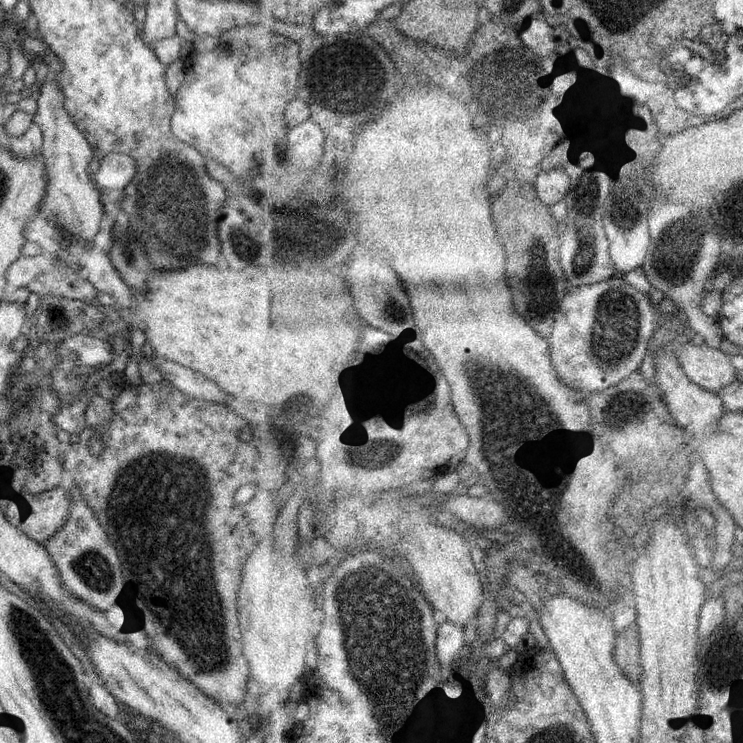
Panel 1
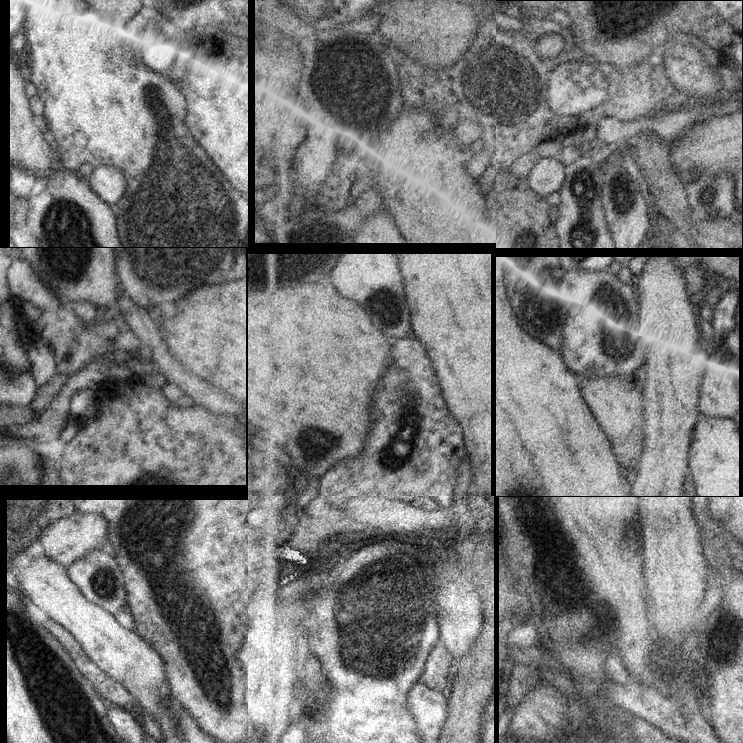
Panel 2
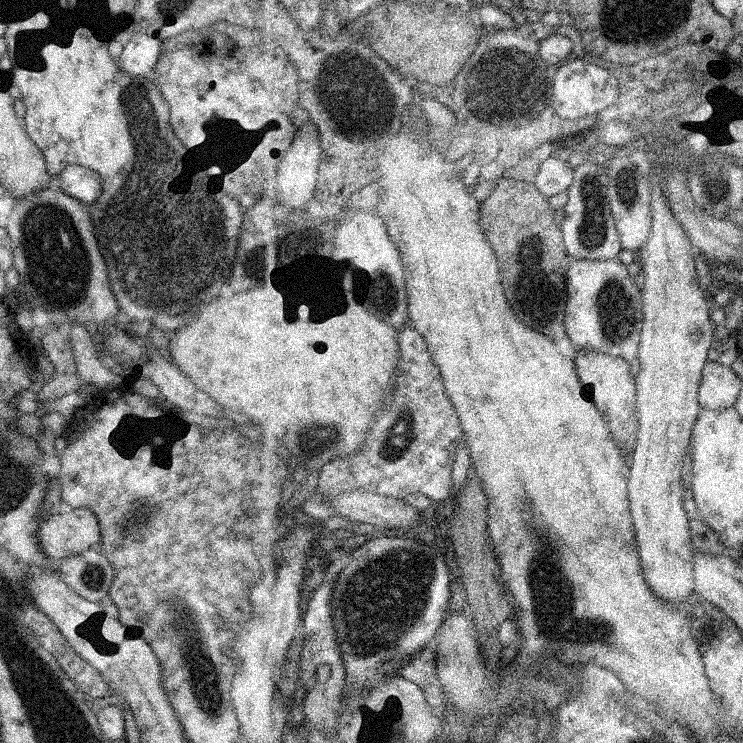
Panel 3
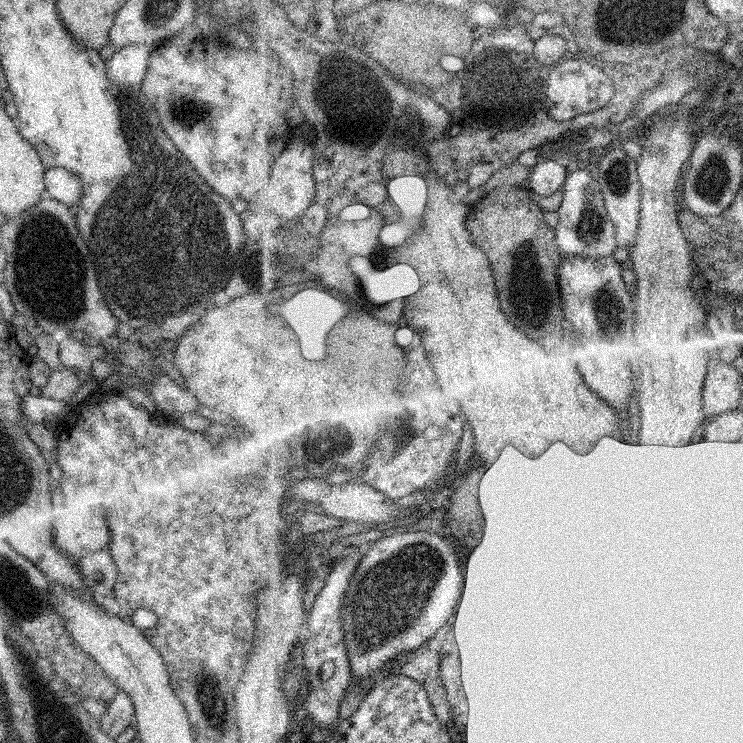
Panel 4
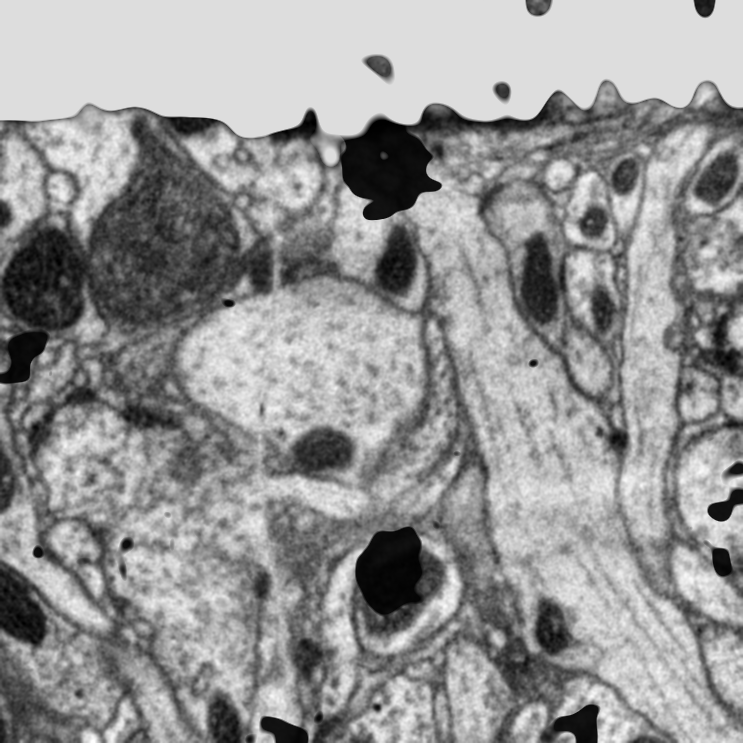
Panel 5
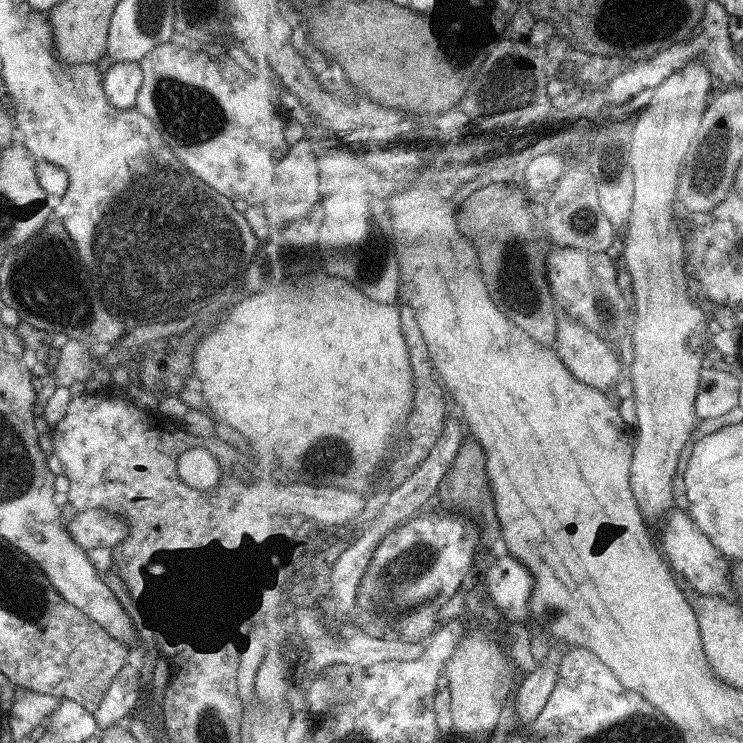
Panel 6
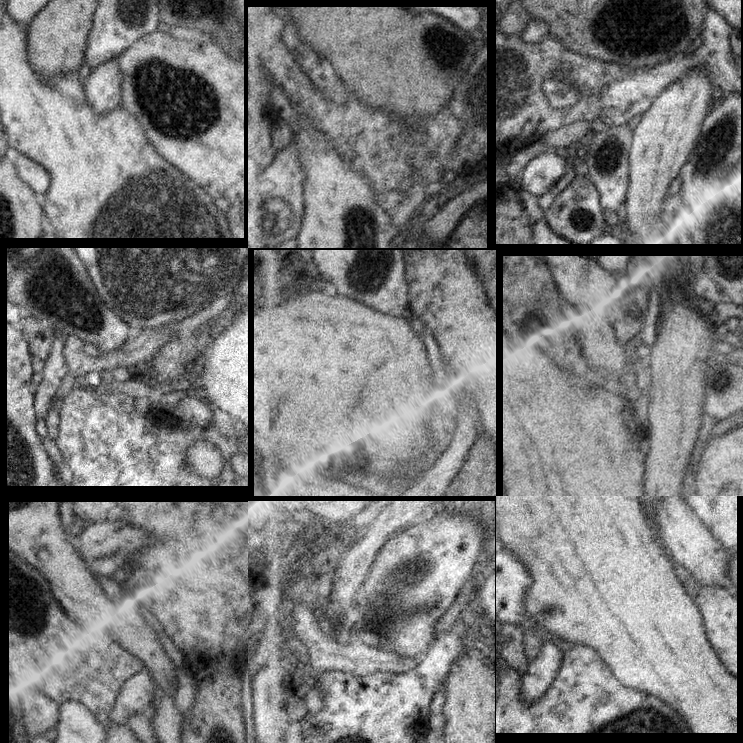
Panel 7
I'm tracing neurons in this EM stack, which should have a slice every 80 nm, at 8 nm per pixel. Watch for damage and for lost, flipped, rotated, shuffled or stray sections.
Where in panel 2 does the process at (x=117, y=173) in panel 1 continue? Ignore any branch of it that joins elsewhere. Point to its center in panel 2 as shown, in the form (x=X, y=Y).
(x=108, y=183)

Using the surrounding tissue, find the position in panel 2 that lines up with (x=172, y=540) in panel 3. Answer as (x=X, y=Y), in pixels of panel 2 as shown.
(x=184, y=547)

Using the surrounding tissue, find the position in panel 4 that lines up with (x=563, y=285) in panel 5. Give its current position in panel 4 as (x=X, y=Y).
(x=557, y=291)

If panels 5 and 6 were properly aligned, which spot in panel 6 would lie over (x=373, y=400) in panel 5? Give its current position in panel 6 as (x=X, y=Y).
(x=365, y=397)

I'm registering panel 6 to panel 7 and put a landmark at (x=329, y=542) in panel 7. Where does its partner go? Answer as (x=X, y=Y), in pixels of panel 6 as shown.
(x=326, y=543)

